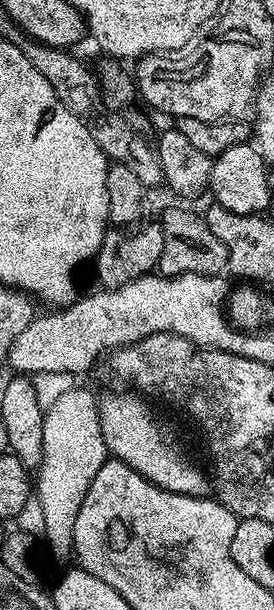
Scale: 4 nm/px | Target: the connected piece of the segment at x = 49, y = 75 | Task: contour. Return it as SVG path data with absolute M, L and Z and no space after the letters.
M29 43L24 46L24 51L27 59L35 63L35 71L39 71L39 75L43 75L47 83L51 83L63 107L67 107L67 111L71 111L71 115L75 115L75 119L79 119L79 123L83 123L83 127L91 131L91 139L99 143L103 155L109 158L110 162L130 168L145 186L154 187L162 184L161 164L157 158L156 148L150 142L148 145L133 130L128 119L120 117L123 115L108 105L98 78L92 70L90 72L77 58L72 57L72 52L52 49L49 45Z

